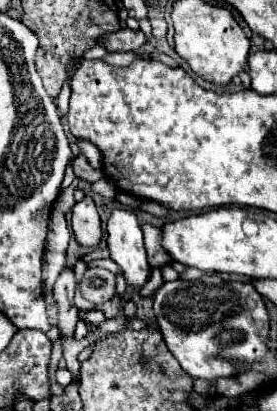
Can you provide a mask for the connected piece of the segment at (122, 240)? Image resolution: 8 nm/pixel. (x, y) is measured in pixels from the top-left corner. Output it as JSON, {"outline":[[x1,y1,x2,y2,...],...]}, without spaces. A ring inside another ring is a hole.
{"outline":[[121,207,113,209,107,221,107,247,111,259,123,269,129,285,143,285,149,275,149,263,143,247,143,231,133,211]]}

